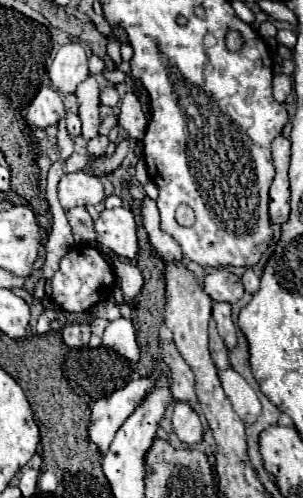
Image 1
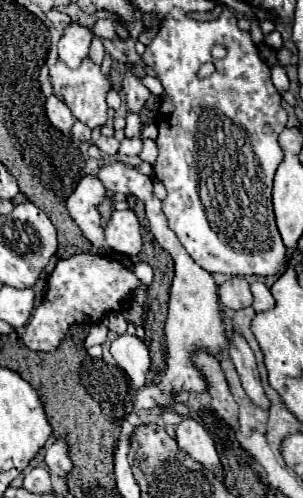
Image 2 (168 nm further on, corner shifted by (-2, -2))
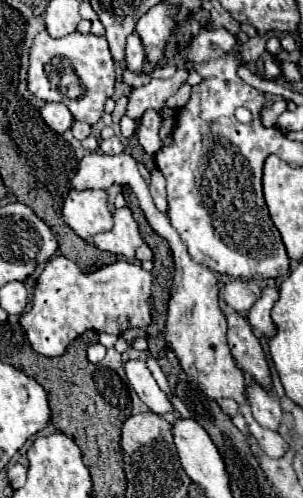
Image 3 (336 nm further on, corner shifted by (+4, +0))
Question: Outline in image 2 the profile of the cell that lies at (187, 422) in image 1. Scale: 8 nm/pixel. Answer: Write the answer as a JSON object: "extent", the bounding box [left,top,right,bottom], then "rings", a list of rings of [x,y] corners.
{"extent":[176,419,224,481],"rings":[[[194,419],[182,421],[176,429],[176,441],[182,451],[186,451],[192,459],[196,459],[216,479],[222,481],[224,475],[222,475],[222,465],[220,465],[220,457],[216,453],[214,441],[200,423],[196,423]]]}

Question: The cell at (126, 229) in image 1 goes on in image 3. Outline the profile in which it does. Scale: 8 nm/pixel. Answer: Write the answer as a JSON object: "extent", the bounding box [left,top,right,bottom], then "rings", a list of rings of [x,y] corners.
{"extent":[94,207,142,259],"rings":[[[128,207],[114,211],[114,227],[106,233],[98,233],[94,237],[94,245],[102,251],[110,251],[116,255],[124,255],[128,259],[134,257],[134,251],[142,245],[138,223],[132,217]]]}

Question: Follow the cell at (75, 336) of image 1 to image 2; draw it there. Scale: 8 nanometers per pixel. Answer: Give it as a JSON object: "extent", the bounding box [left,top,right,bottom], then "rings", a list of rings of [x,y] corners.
{"extent":[86,323,108,347],"rings":[[[96,323],[96,325],[92,325],[92,329],[86,337],[86,347],[102,345],[106,339],[108,339],[108,327],[104,323]]]}

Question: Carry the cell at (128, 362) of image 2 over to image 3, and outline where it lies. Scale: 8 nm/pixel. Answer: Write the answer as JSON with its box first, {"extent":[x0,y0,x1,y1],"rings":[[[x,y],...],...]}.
{"extent":[124,359,172,413],"rings":[[[128,359],[124,363],[124,371],[126,371],[126,377],[128,377],[130,385],[134,387],[138,397],[150,407],[150,411],[154,411],[154,413],[168,413],[168,411],[172,411],[172,403],[160,391],[160,387],[156,385],[156,381],[154,381],[154,377],[148,371],[144,361]]]}

